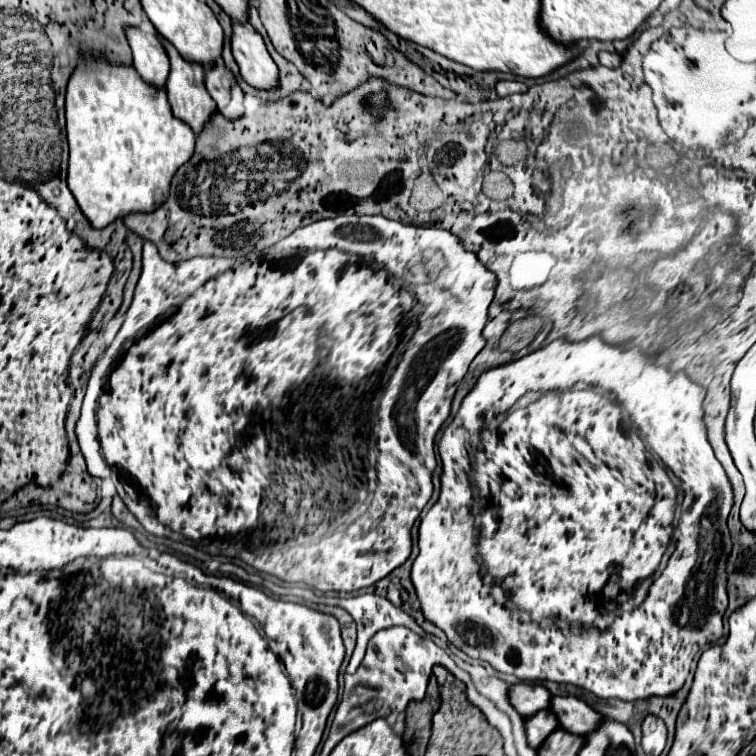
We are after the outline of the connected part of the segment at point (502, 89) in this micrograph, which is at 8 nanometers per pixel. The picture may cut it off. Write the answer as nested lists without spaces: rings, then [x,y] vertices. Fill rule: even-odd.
[[[499,81],[497,83],[497,95],[499,97],[511,95],[511,93],[523,93],[523,91],[527,91],[527,85],[519,83],[519,81]]]

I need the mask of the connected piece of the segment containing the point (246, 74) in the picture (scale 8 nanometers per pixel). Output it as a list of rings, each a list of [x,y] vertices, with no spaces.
[[[233,25],[231,49],[245,83],[259,91],[273,91],[279,87],[279,67],[255,29],[249,25]]]

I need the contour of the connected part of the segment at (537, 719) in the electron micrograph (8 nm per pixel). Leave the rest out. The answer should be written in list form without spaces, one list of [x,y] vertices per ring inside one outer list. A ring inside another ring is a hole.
[[[539,711],[531,717],[525,717],[525,733],[527,733],[527,743],[537,749],[539,741],[543,741],[543,737],[547,737],[547,733],[551,733],[551,729],[557,727],[555,715],[551,711]]]

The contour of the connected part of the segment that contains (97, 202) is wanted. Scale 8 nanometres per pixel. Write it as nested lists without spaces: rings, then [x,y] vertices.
[[[91,63],[79,65],[67,85],[67,141],[69,141],[69,169],[67,185],[79,209],[93,229],[103,229],[113,221],[131,213],[151,213],[167,199],[171,179],[181,165],[185,165],[195,151],[195,135],[183,121],[173,117],[165,89],[147,87],[137,77],[133,67],[111,69],[111,65]]]

